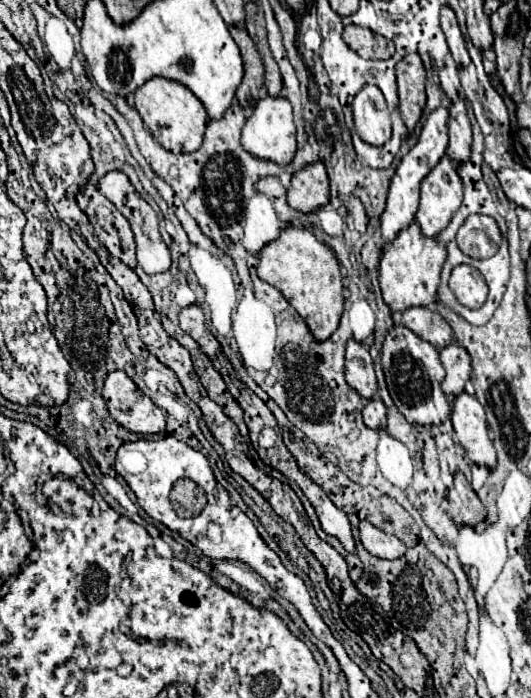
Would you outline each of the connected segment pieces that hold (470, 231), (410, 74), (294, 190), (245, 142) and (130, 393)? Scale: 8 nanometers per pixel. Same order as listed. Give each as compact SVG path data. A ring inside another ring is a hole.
M469 215L457 231L459 249L473 259L493 257L499 249L501 233L493 217Z
M409 53L397 65L397 85L399 85L399 111L409 131L421 117L425 107L425 67L417 53Z
M321 161L305 165L293 175L287 201L301 213L313 213L329 203L329 179Z
M283 97L259 99L253 109L253 115L247 119L243 127L241 145L253 157L275 161L277 165L289 165L295 155L295 125L293 125L293 115L291 115L291 103Z
M111 371L107 375L103 399L121 427L141 435L165 431L165 415L153 401L143 399L143 391L137 389L127 373Z

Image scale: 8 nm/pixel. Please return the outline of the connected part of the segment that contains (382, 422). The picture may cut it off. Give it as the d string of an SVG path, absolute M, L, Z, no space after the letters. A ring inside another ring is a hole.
M379 397L371 399L371 401L365 405L365 409L363 409L363 419L365 419L365 425L367 425L369 429L379 431L379 429L385 429L385 427L387 427L385 405L383 405L383 401L381 401Z

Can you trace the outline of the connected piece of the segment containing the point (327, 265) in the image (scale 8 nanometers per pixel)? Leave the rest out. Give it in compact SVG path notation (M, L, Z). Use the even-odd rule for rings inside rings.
M303 227L283 229L279 239L261 249L257 275L283 293L289 305L295 307L297 313L303 317L315 341L325 341L335 333L345 303L343 279L339 273L335 253L327 245L317 241L309 229Z

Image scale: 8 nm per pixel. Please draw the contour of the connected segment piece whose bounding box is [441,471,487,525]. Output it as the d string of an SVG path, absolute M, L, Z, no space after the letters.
M461 471L455 473L455 483L441 506L450 517L453 517L457 525L477 525L487 515L483 503L479 501L471 483Z

